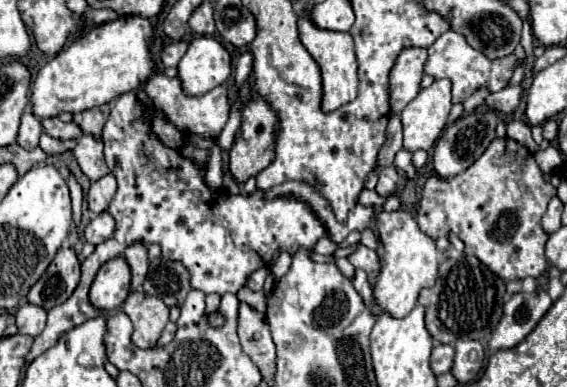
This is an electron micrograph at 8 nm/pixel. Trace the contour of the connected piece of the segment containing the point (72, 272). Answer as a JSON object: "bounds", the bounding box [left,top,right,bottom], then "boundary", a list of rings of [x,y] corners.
{"bounds":[28,248,82,310],"boundary":[[[60,248],[48,270],[28,292],[28,302],[50,310],[68,300],[78,286],[80,266],[82,260],[74,252],[74,248]]]}

